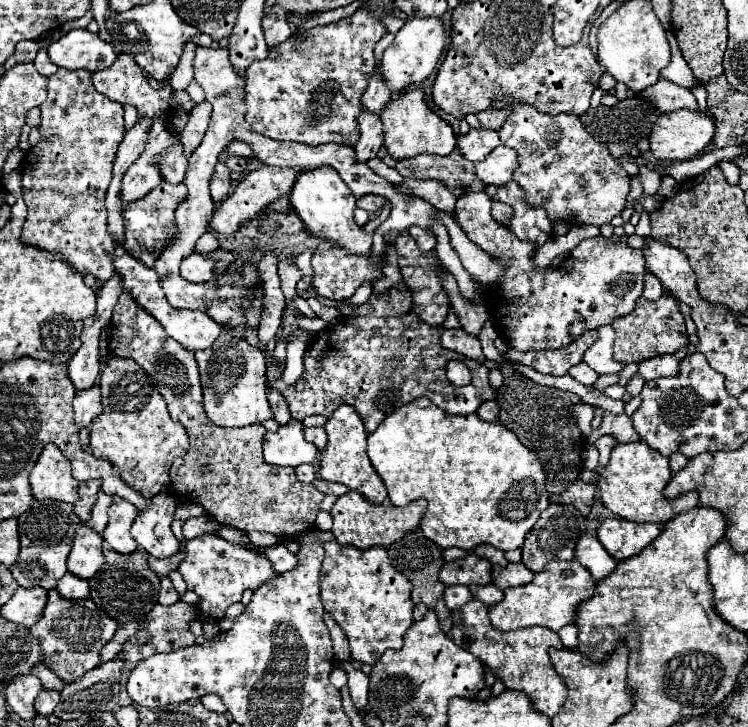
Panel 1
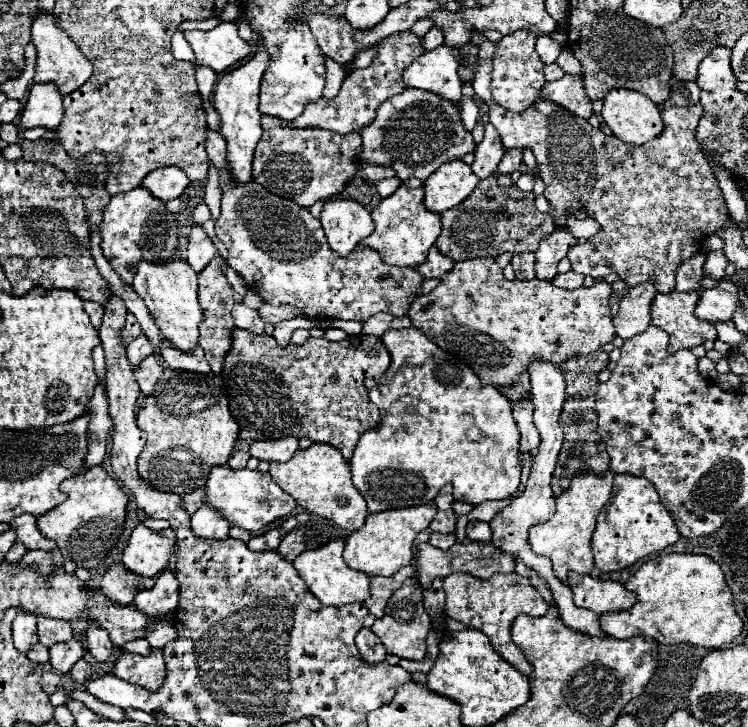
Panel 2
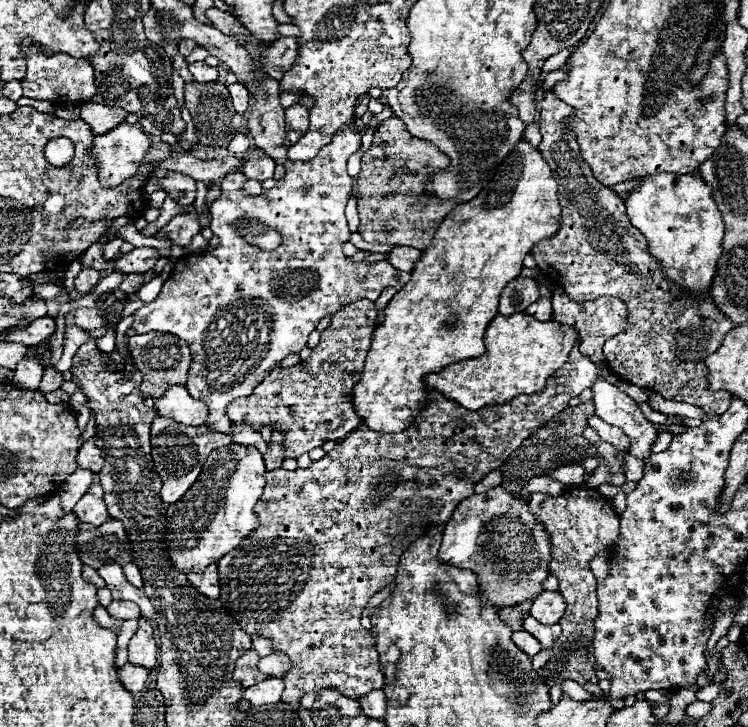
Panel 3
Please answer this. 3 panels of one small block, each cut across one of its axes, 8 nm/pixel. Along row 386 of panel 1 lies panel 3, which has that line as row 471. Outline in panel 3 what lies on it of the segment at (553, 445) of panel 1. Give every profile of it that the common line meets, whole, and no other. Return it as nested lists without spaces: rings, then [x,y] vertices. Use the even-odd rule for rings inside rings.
[[[593,401],[581,403],[580,406],[572,408],[568,406],[566,410],[562,410],[558,416],[554,416],[552,420],[548,420],[542,428],[536,428],[518,450],[514,450],[514,454],[508,456],[508,460],[502,464],[500,472],[502,472],[502,486],[508,492],[514,492],[514,496],[522,498],[522,500],[530,500],[530,492],[524,490],[524,484],[534,478],[534,476],[544,476],[550,470],[562,468],[562,466],[570,466],[570,464],[582,464],[584,458],[578,460],[568,460],[570,452],[574,452],[576,448],[586,448],[588,454],[596,456],[596,446],[592,442],[588,442],[584,438],[584,428],[588,425],[588,418],[594,415]]]

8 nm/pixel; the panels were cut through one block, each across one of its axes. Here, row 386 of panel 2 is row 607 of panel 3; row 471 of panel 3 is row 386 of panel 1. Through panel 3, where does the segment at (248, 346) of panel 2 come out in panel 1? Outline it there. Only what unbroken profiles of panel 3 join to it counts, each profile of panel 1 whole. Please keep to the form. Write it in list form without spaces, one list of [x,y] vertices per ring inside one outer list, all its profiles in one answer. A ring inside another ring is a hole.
[[[404,282],[394,286],[390,290],[390,296],[370,296],[368,302],[358,306],[356,316],[352,316],[350,320],[338,320],[338,324],[330,328],[330,334],[320,334],[318,338],[314,338],[304,354],[302,380],[298,380],[294,386],[286,386],[280,380],[284,364],[278,364],[276,360],[272,360],[272,356],[270,356],[270,352],[266,352],[264,344],[258,342],[256,330],[246,330],[244,340],[252,346],[258,346],[266,354],[270,386],[284,394],[294,420],[304,420],[310,414],[322,414],[322,416],[330,418],[340,404],[352,404],[358,410],[358,414],[362,416],[366,432],[372,434],[388,414],[396,412],[400,406],[404,406],[420,396],[430,398],[438,408],[442,408],[448,414],[472,414],[478,410],[478,406],[482,402],[496,398],[496,390],[488,382],[488,368],[454,350],[446,350],[440,344],[438,328],[420,320],[418,314],[412,310],[412,292],[410,292],[410,288],[406,288]],[[450,360],[460,360],[468,366],[468,370],[472,374],[472,382],[468,386],[454,386],[446,378],[446,364]]]

